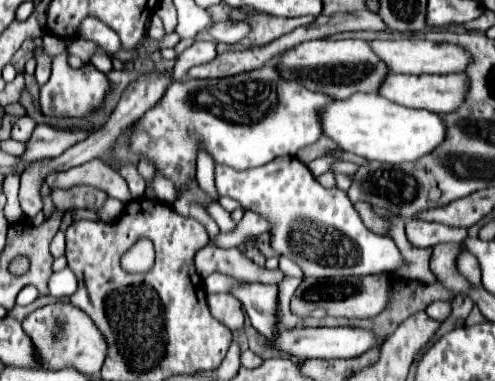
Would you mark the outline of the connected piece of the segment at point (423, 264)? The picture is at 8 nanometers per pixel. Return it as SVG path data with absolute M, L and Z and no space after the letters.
M398 218L392 220L390 238L396 242L396 246L398 246L400 254L402 254L402 260L404 260L404 266L398 268L394 272L394 276L422 280L424 284L438 282L438 278L434 276L434 272L430 270L432 248L416 248L416 246L408 244L408 240L404 236L404 220L398 220Z

